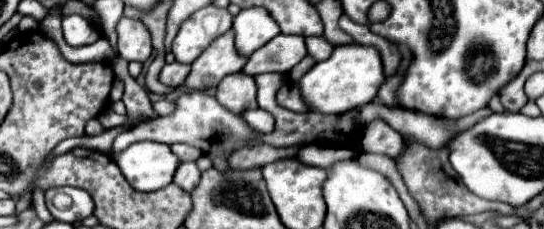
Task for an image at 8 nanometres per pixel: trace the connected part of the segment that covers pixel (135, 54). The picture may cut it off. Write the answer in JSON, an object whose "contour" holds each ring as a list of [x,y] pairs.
{"contour":[[[121,17],[117,23],[117,35],[119,35],[119,55],[125,61],[147,61],[153,45],[151,45],[151,33],[149,29],[137,21]]]}

